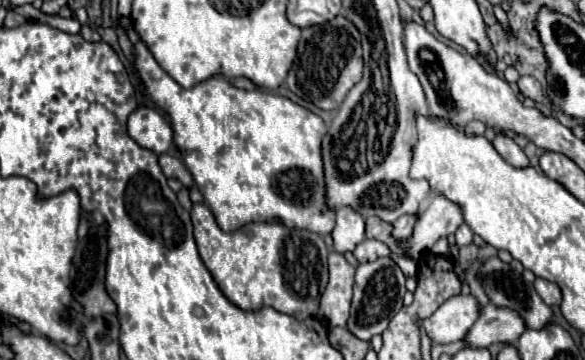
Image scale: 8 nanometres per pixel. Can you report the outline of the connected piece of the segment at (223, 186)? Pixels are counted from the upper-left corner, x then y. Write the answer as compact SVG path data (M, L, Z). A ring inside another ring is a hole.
M143 42L135 44L135 66L151 98L145 104L169 114L177 148L183 154L191 154L191 158L183 158L183 162L225 232L235 232L249 222L279 222L287 228L311 230L319 236L331 234L335 228L335 210L327 210L321 158L321 140L327 134L327 126L321 116L279 94L235 88L223 76L213 76L185 90L161 70Z

